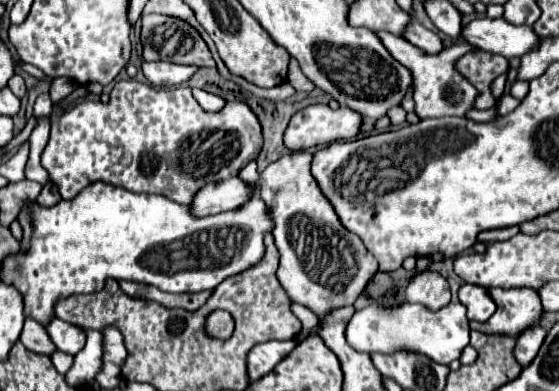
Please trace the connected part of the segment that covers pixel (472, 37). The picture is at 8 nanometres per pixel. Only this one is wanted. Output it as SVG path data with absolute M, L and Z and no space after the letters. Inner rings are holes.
M503 17L499 19L473 19L463 27L461 33L471 45L481 47L489 53L503 55L507 59L523 57L529 51L539 49L541 37L529 25L513 25Z

